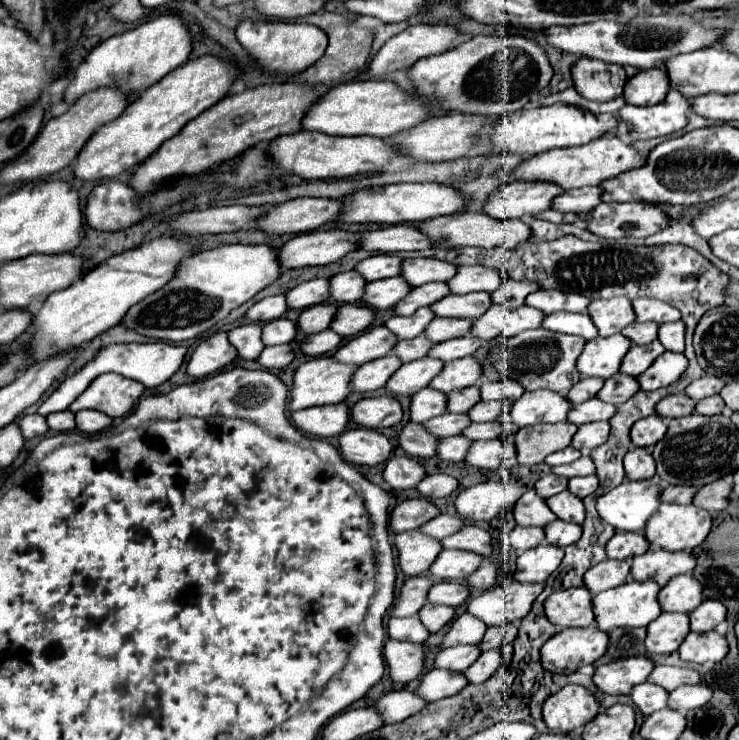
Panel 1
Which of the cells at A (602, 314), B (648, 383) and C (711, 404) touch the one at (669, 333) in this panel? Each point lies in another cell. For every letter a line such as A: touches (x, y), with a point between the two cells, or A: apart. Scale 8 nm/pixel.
A: apart
B: touches (674, 352)
C: apart

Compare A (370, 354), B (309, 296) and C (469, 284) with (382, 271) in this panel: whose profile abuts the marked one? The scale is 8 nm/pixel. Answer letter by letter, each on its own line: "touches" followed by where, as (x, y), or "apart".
A: apart
B: apart
C: apart

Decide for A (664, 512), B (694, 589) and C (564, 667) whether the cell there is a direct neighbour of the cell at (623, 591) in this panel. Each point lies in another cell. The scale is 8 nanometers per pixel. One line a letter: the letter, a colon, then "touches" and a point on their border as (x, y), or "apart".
A: apart
B: touches (658, 600)
C: touches (600, 629)

